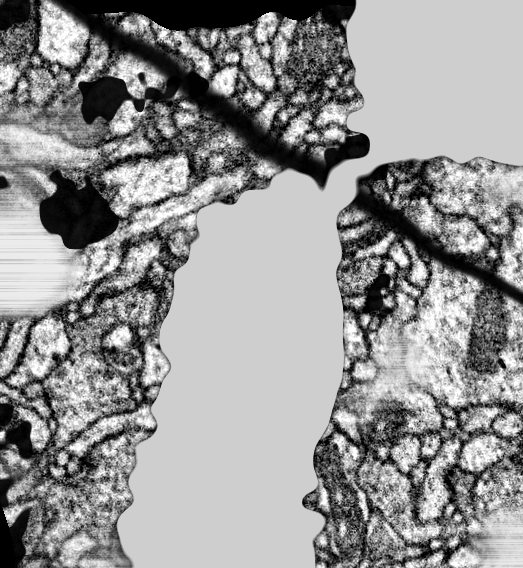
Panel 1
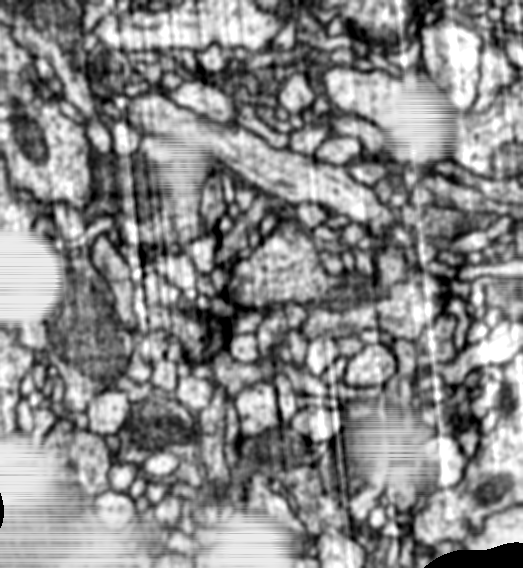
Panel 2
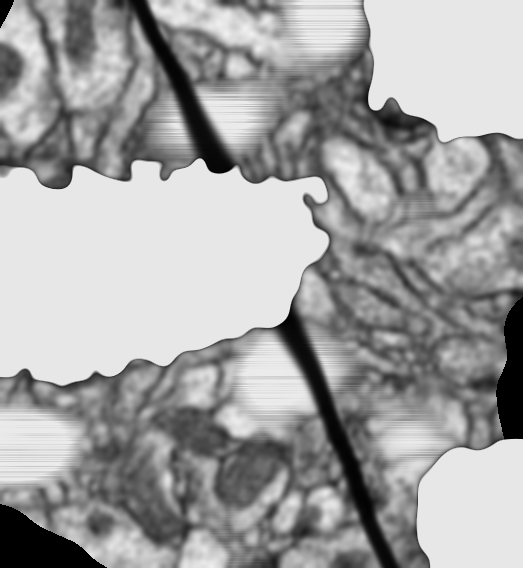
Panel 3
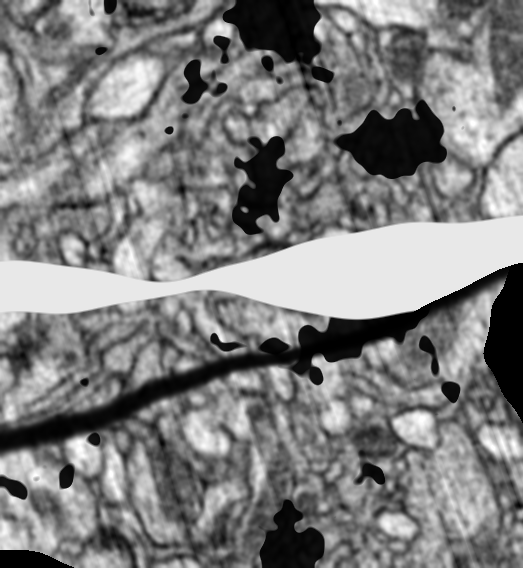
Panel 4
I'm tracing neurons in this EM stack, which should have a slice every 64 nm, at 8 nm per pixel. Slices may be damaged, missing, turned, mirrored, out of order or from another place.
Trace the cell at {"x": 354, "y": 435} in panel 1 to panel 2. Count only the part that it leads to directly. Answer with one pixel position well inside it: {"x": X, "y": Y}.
{"x": 244, "y": 348}

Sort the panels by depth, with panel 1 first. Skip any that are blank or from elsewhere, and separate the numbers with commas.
1, 4, 3, 2

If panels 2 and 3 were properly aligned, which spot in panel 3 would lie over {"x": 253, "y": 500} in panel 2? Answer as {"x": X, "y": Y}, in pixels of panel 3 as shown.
{"x": 144, "y": 470}

